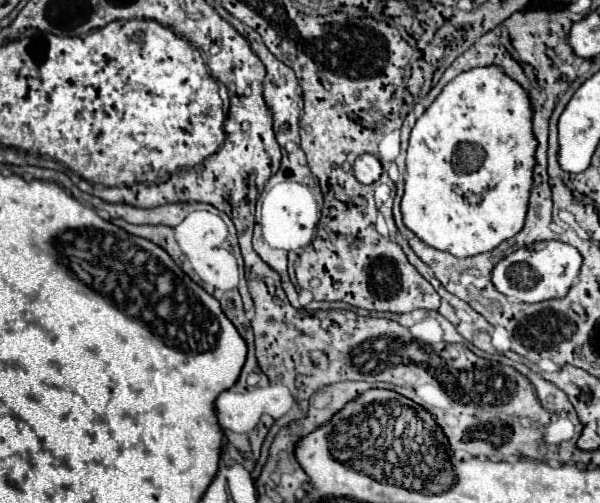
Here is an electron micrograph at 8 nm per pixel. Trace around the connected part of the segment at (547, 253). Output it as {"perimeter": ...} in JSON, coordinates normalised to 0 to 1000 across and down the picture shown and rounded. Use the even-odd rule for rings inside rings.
{"perimeter":[[[902,479],[895,487],[862,495],[858,503],[838,511],[822,531],[818,559],[825,575],[845,590],[855,590],[872,602],[898,602],[912,594],[938,590],[962,555],[965,535],[968,535],[968,507],[958,491],[938,479]]]}

